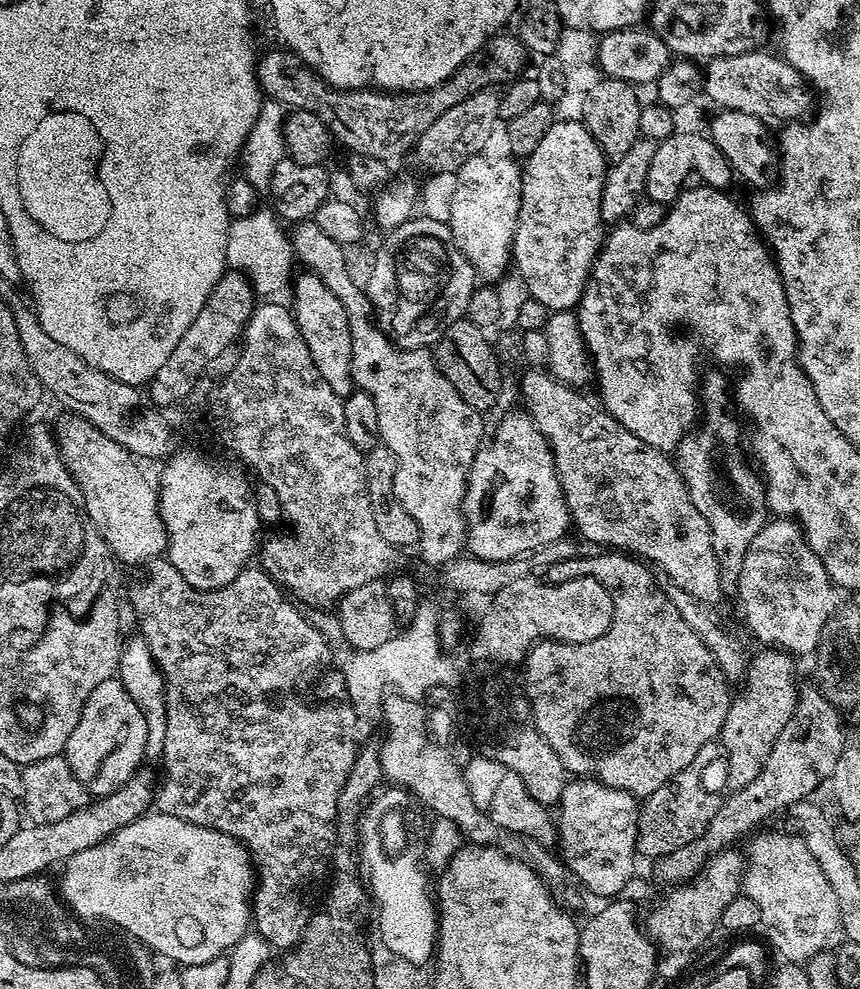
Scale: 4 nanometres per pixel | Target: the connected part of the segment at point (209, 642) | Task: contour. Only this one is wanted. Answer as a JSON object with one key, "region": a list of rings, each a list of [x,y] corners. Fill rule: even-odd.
{"region":[[[157,558],[148,561],[146,565],[148,573],[144,576],[144,581],[141,584],[136,584],[132,588],[132,612],[136,615],[136,624],[138,627],[139,635],[143,636],[146,643],[150,646],[150,654],[156,663],[156,669],[162,674],[166,685],[164,697],[166,698],[166,738],[164,739],[164,754],[162,763],[164,763],[164,777],[159,777],[158,783],[154,788],[154,808],[155,811],[162,814],[170,814],[174,818],[182,818],[187,824],[194,826],[202,826],[210,830],[216,830],[222,834],[226,834],[230,838],[237,840],[239,844],[244,845],[248,850],[249,856],[252,857],[254,865],[254,891],[252,893],[252,919],[251,923],[254,925],[254,932],[271,945],[273,949],[284,948],[283,950],[295,949],[299,944],[301,938],[304,936],[306,926],[310,922],[310,918],[314,915],[312,908],[316,904],[316,891],[320,888],[320,883],[325,880],[330,872],[330,861],[334,855],[336,847],[336,807],[338,806],[338,798],[340,792],[344,788],[344,783],[348,780],[350,770],[356,761],[356,754],[358,751],[358,739],[355,730],[355,714],[354,706],[351,704],[350,694],[347,693],[346,682],[343,681],[343,674],[338,669],[332,667],[330,646],[326,638],[315,628],[311,619],[307,615],[303,616],[298,609],[297,605],[286,595],[283,588],[280,587],[276,581],[270,579],[267,572],[259,566],[249,566],[241,570],[238,578],[234,578],[234,582],[230,582],[221,588],[215,588],[212,592],[203,592],[194,586],[190,586],[190,582],[186,582],[186,578],[182,578],[182,574],[178,574],[178,570],[174,570],[174,566],[166,558]]]}

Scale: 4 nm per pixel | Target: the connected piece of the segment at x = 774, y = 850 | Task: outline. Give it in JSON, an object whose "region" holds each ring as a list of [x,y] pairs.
{"region":[[[795,834],[788,836],[760,836],[749,848],[746,848],[746,867],[744,869],[743,895],[748,896],[758,906],[760,924],[768,927],[767,943],[776,947],[776,952],[785,961],[803,965],[814,954],[839,948],[844,940],[844,931],[840,928],[838,918],[838,901],[830,882],[826,882],[826,874],[822,874],[822,866],[814,862],[810,850],[806,850],[806,842],[802,842]]]}

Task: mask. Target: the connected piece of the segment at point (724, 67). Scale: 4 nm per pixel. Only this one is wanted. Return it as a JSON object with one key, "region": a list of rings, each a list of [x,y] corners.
{"region":[[[764,51],[715,56],[707,61],[702,72],[703,95],[708,95],[717,104],[717,109],[738,110],[765,122],[800,122],[811,117],[814,92],[804,75],[785,62],[783,55]]]}

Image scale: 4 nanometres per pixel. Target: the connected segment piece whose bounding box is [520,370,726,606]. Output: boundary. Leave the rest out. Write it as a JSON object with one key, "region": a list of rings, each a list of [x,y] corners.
{"region":[[[528,370],[520,380],[520,396],[524,399],[523,411],[544,435],[552,451],[568,515],[583,539],[608,550],[631,554],[649,565],[657,564],[673,580],[671,583],[675,587],[686,590],[704,604],[716,606],[720,599],[725,599],[710,526],[706,518],[698,514],[698,506],[694,506],[680,470],[669,453],[659,452],[654,446],[642,442],[642,438],[630,434],[630,430],[604,411],[595,399],[587,400],[580,390],[562,383],[547,370]]]}

